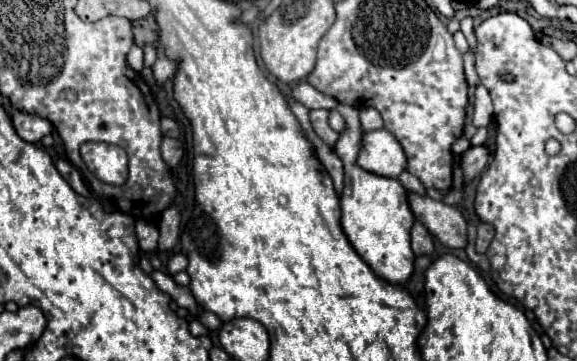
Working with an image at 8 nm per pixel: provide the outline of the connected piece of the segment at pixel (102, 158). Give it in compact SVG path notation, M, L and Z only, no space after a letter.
M87 142L81 146L81 156L99 180L109 184L123 184L127 180L127 154L121 146Z

